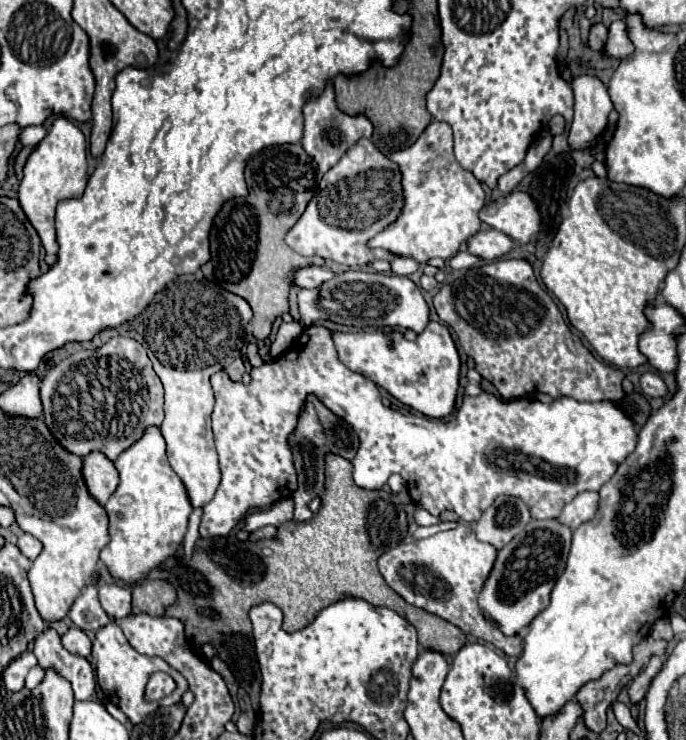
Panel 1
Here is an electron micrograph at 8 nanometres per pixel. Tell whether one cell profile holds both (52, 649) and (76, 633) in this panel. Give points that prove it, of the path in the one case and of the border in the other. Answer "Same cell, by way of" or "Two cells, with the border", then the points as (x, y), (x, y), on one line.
Two cells, with the border (61, 637), (63, 647), (65, 647), (65, 649), (67, 649), (68, 652), (91, 659)

